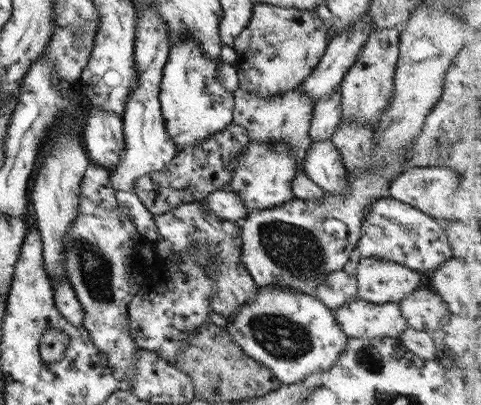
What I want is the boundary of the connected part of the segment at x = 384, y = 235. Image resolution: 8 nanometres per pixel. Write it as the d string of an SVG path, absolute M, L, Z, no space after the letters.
M389 196L374 199L368 205L355 248L361 258L384 259L426 275L452 257L440 222Z

